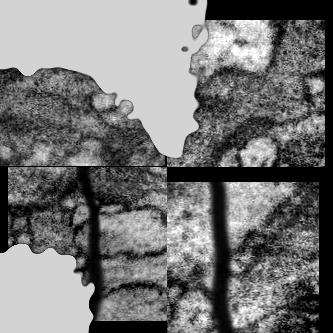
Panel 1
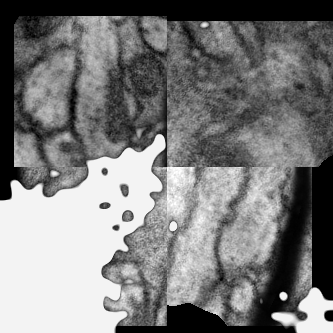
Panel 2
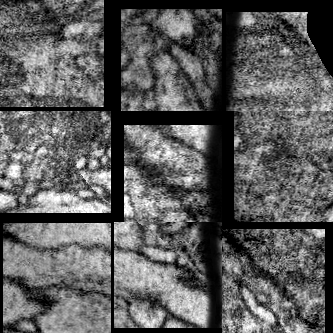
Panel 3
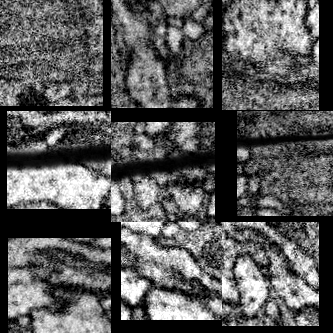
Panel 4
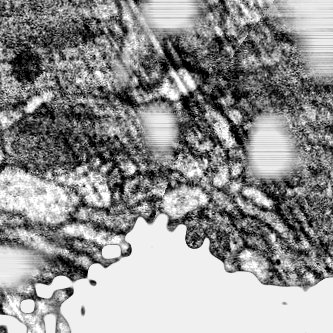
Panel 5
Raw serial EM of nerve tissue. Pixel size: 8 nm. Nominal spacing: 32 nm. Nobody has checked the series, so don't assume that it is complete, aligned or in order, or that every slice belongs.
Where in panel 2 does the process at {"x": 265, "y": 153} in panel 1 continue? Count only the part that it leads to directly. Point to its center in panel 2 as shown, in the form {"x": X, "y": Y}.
{"x": 159, "y": 33}

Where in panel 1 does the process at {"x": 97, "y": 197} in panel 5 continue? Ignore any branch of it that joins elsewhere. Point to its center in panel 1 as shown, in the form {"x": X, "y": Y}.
{"x": 81, "y": 213}

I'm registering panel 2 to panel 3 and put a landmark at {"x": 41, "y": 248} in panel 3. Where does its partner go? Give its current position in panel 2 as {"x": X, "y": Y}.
{"x": 218, "y": 245}

